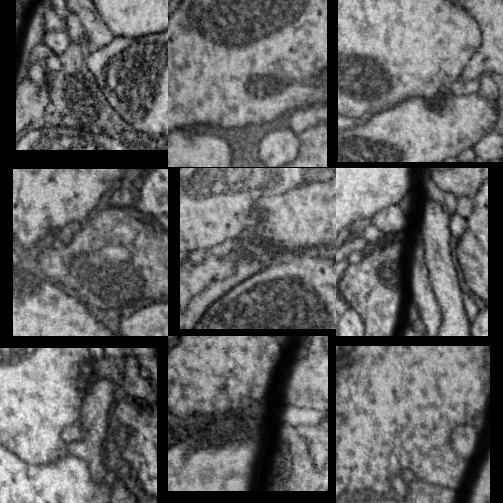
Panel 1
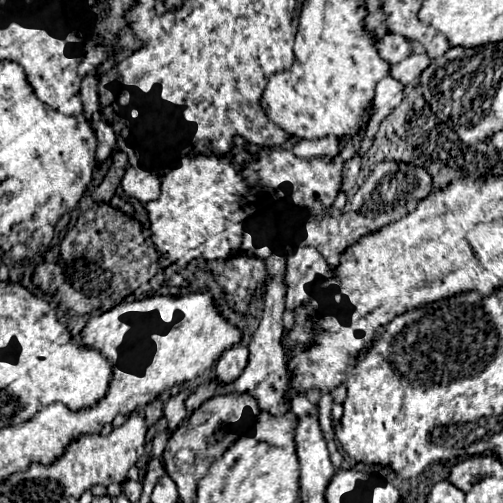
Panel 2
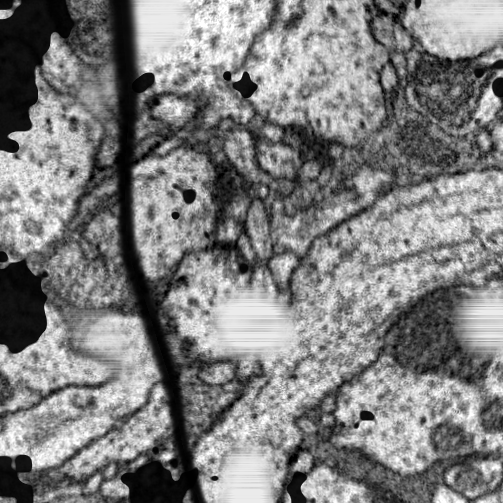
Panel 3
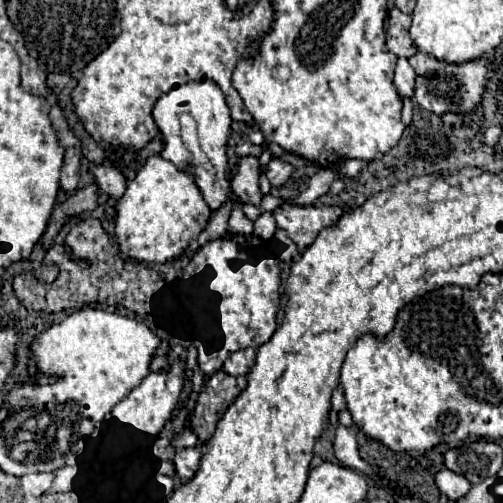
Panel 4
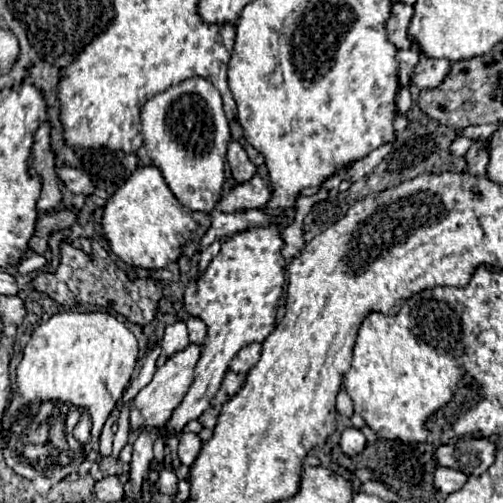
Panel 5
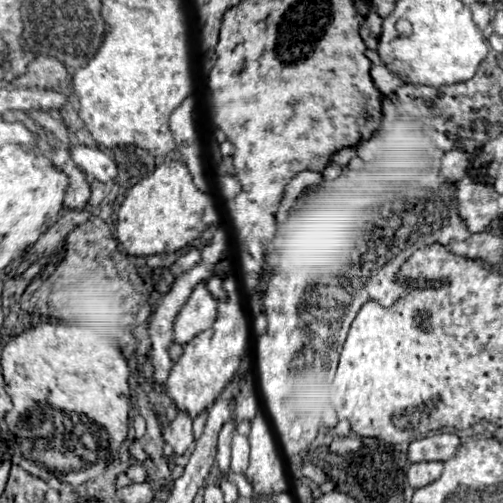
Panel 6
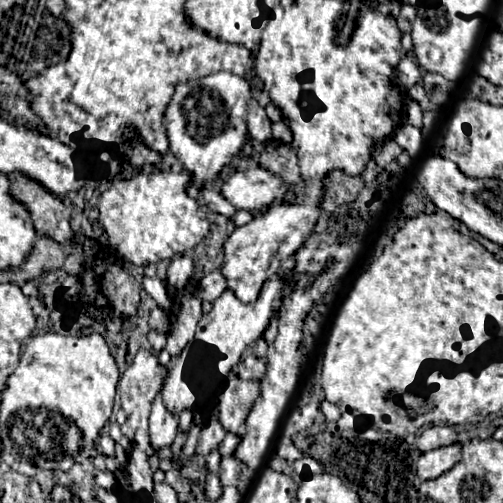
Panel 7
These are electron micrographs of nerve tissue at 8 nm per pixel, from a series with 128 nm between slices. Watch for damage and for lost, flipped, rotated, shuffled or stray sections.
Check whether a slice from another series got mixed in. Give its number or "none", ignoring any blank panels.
none

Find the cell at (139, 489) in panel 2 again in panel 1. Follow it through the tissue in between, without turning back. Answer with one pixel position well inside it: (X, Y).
(493, 146)

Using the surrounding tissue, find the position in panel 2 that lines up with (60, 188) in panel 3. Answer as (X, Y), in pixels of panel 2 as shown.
(55, 198)

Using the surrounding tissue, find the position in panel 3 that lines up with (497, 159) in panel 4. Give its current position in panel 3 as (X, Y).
(483, 164)

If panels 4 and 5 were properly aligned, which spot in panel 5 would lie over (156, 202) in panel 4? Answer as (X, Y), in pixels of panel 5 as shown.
(150, 212)

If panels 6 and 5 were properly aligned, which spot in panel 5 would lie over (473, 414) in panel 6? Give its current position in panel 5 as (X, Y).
(496, 419)

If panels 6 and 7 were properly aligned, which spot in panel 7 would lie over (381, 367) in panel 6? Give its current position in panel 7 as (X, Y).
(385, 357)

